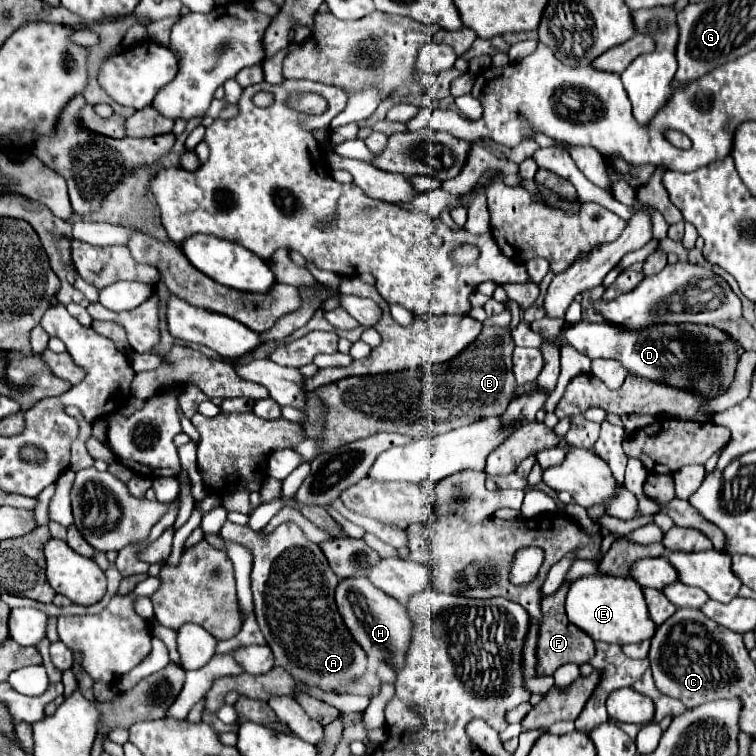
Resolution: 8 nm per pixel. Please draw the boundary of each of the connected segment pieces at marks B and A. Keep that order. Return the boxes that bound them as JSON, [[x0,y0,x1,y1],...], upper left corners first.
[[314,300,520,454],[206,520,368,712]]

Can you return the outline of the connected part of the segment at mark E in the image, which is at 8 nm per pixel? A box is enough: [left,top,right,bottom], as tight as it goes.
[566,572,656,646]

